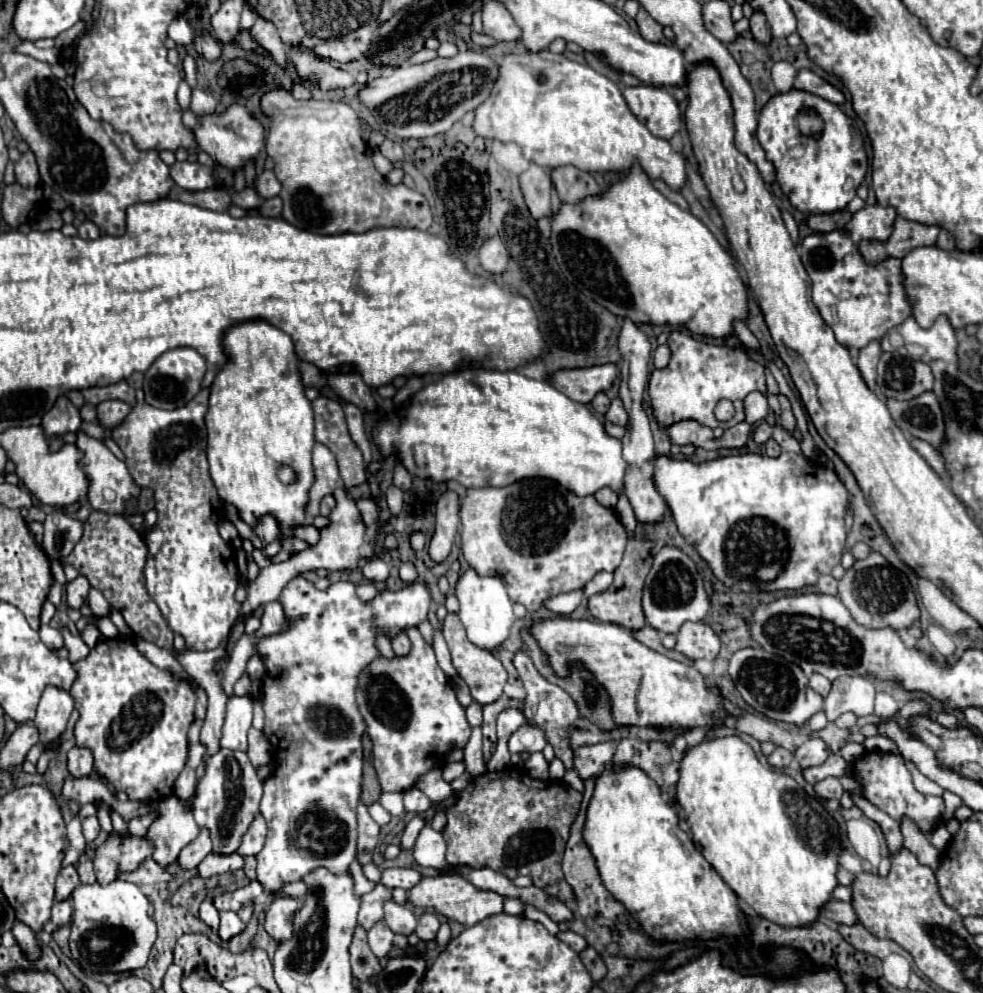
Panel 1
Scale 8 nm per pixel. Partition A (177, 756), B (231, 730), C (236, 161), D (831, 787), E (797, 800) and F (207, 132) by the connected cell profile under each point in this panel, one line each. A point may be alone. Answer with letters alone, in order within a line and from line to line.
A
B
C F
D
E

